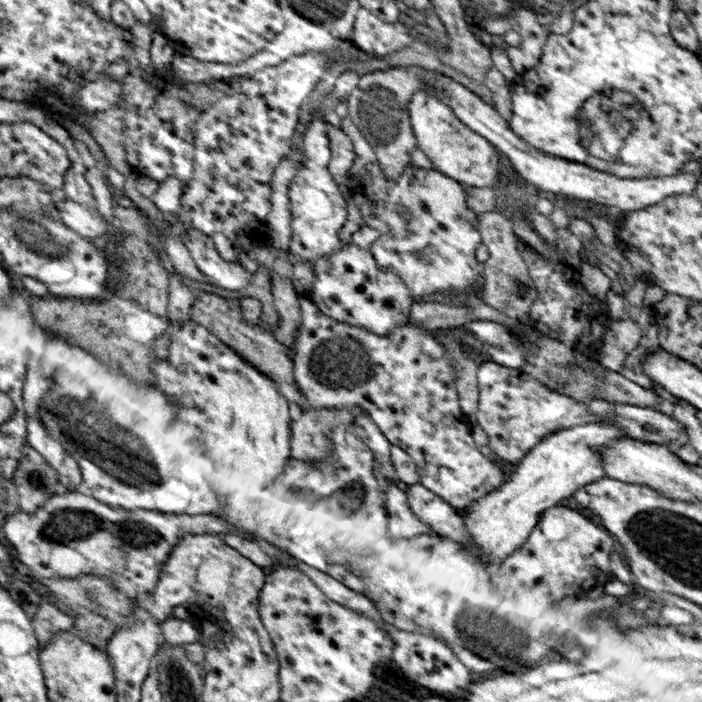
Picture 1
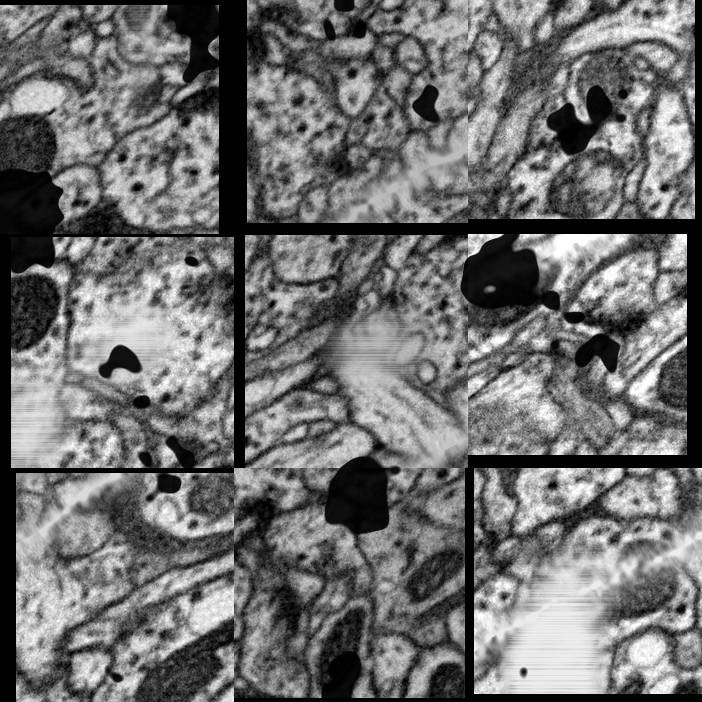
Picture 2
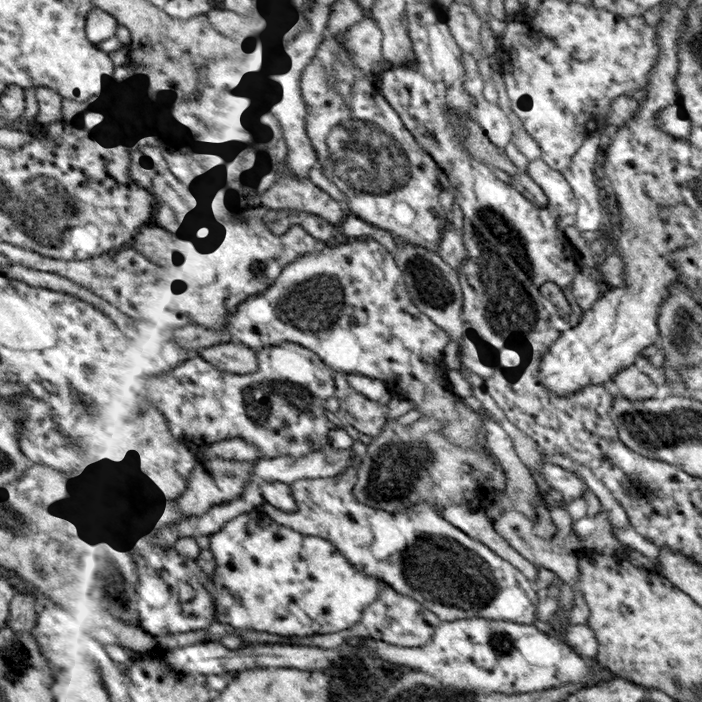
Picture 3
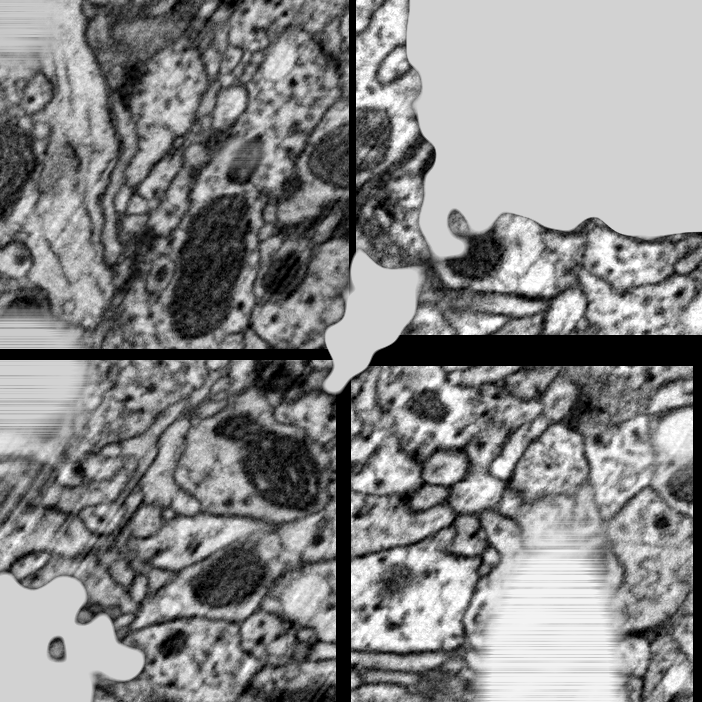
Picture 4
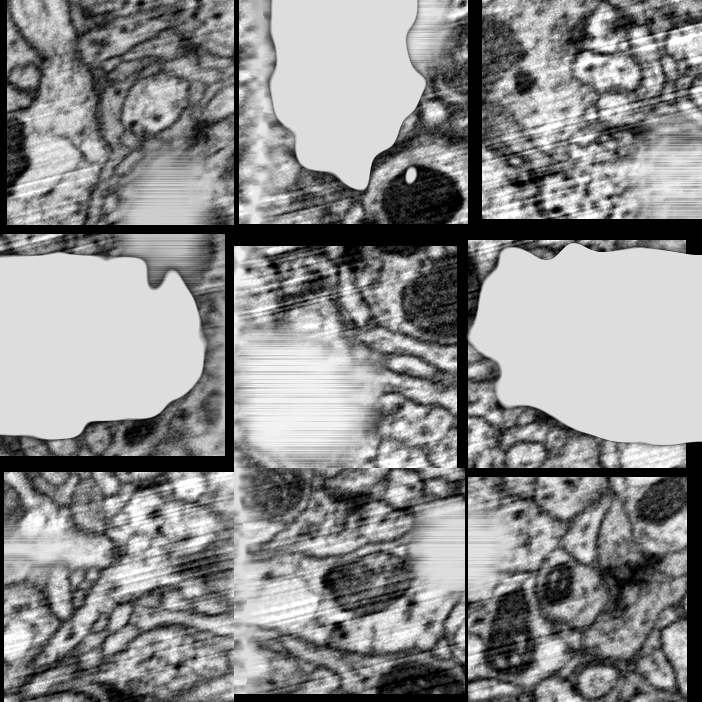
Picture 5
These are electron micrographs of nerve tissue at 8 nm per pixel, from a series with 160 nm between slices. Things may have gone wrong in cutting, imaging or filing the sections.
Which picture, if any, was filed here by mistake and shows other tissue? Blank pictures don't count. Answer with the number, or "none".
none

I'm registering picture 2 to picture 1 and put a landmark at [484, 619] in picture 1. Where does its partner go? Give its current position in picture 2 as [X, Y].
[16, 141]

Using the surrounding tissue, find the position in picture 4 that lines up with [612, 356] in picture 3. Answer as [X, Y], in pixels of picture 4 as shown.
[95, 336]

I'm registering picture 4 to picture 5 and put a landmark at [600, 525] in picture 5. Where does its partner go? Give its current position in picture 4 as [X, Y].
[633, 503]

